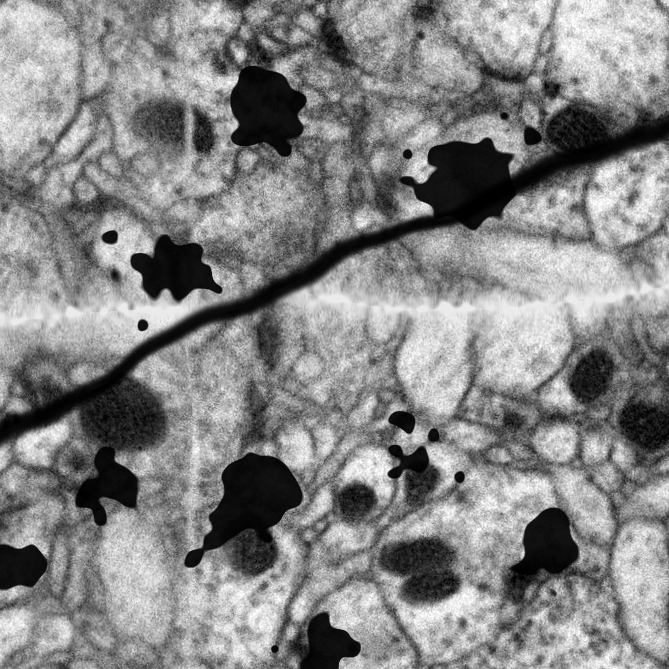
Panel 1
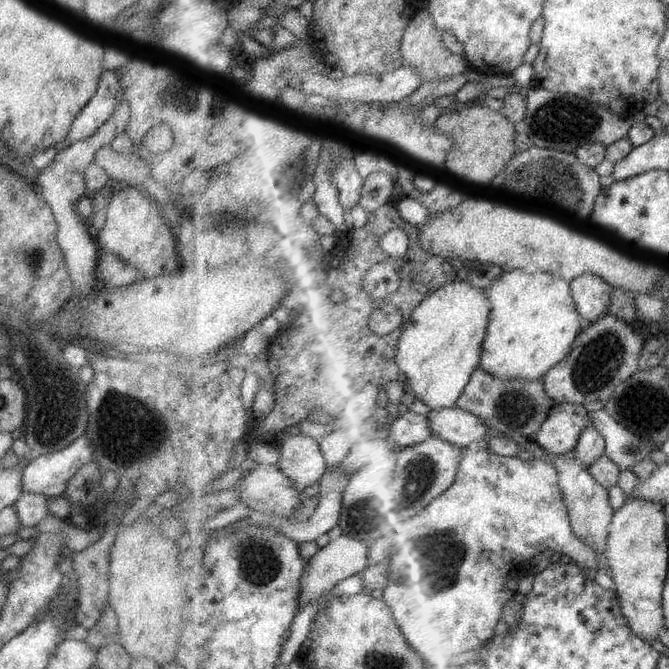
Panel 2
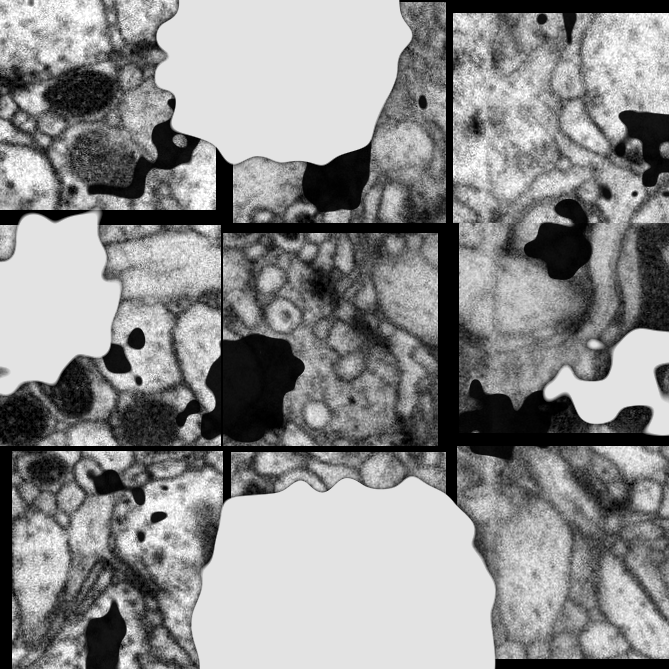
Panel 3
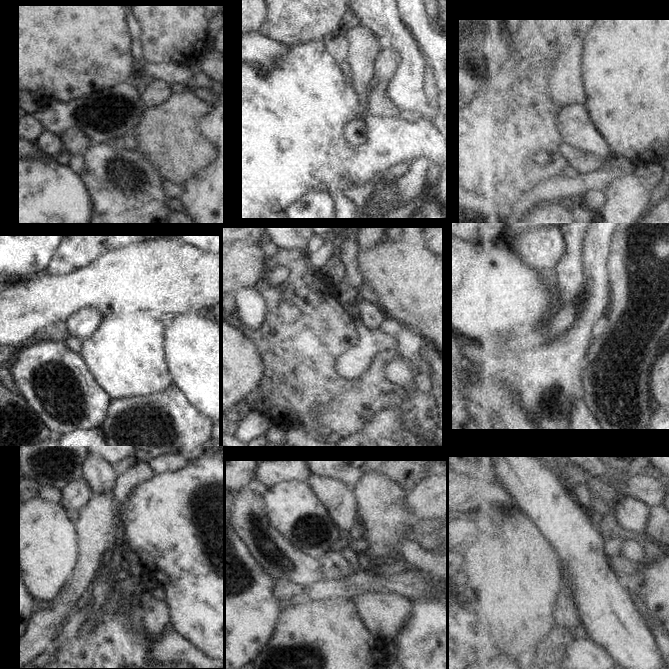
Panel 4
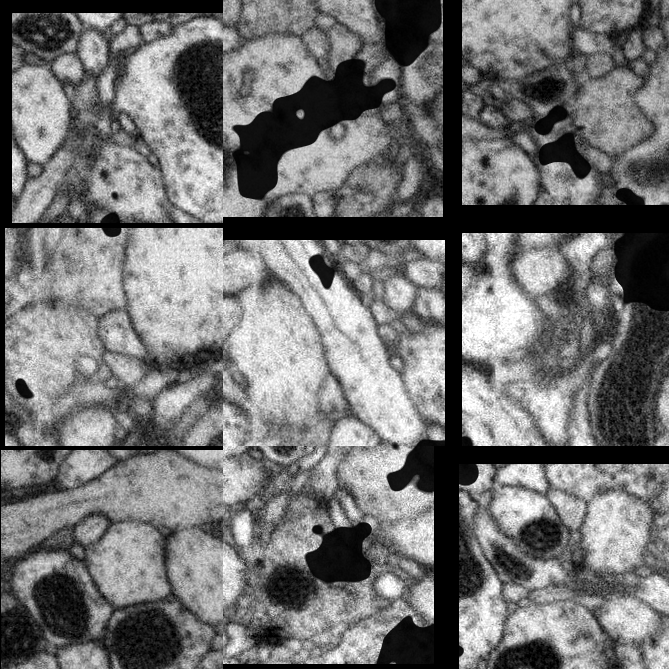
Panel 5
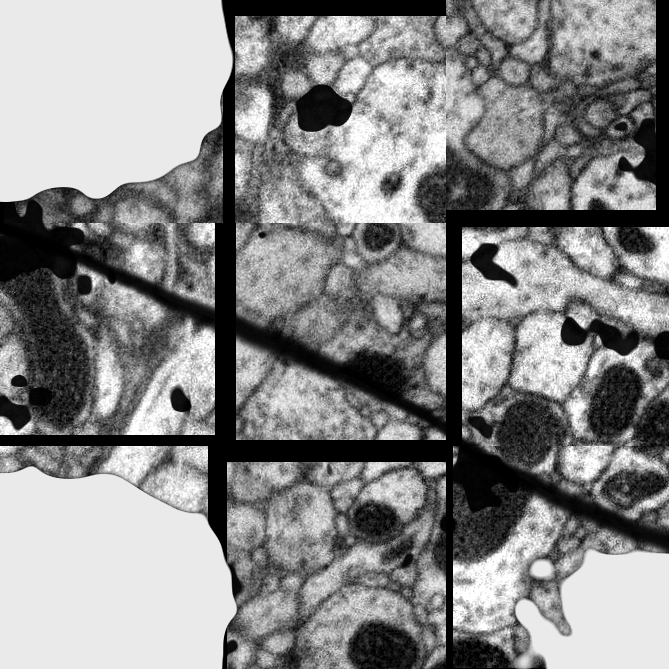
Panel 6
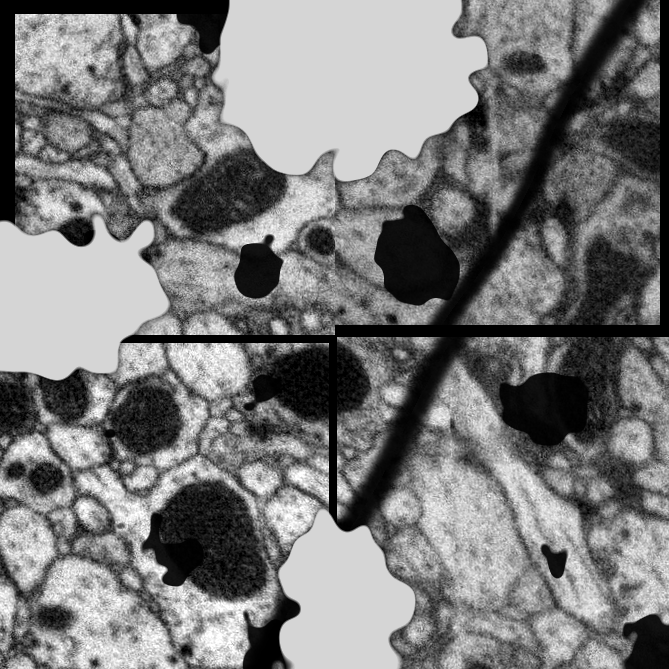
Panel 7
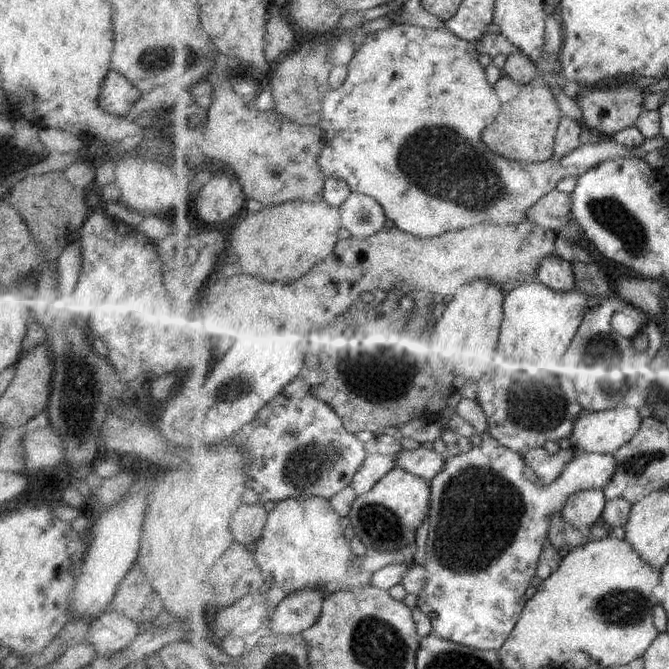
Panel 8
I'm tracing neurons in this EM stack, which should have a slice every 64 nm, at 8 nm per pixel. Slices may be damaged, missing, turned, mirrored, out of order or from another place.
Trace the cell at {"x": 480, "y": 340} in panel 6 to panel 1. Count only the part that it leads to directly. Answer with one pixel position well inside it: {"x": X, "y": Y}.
{"x": 434, "y": 369}

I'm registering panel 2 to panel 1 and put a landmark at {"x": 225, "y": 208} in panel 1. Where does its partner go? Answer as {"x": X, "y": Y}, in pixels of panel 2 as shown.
{"x": 233, "y": 175}

